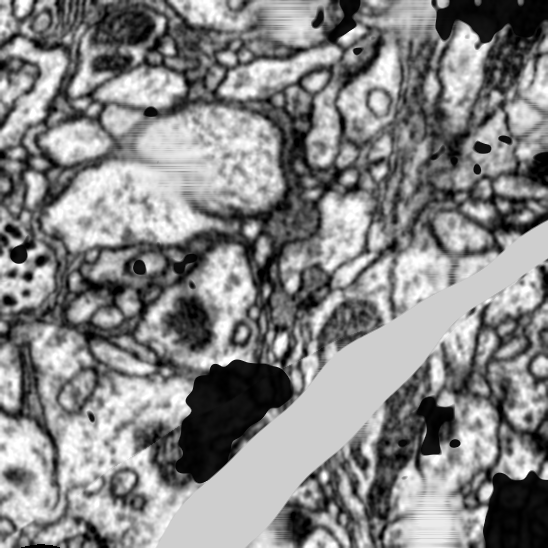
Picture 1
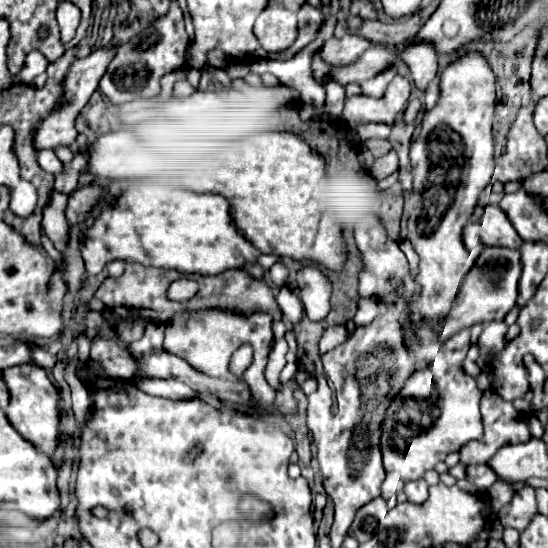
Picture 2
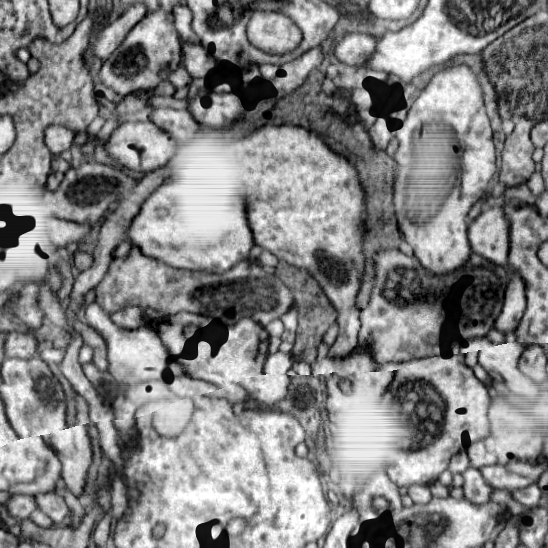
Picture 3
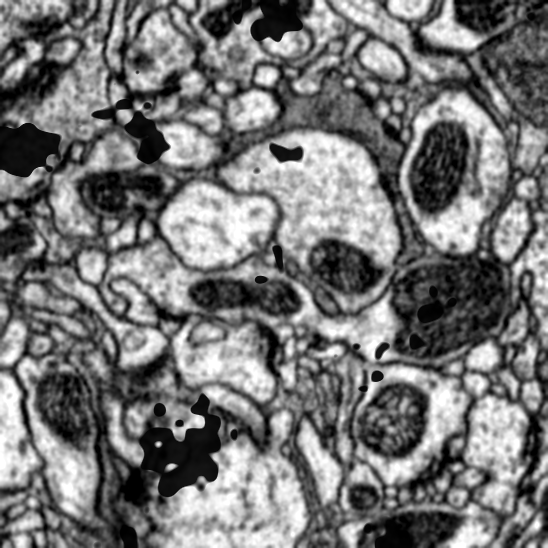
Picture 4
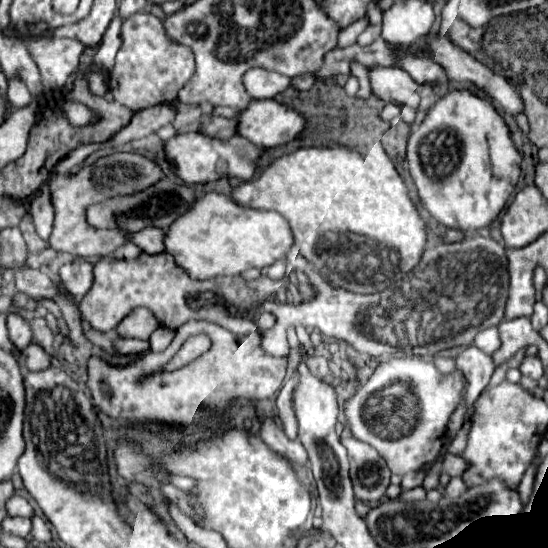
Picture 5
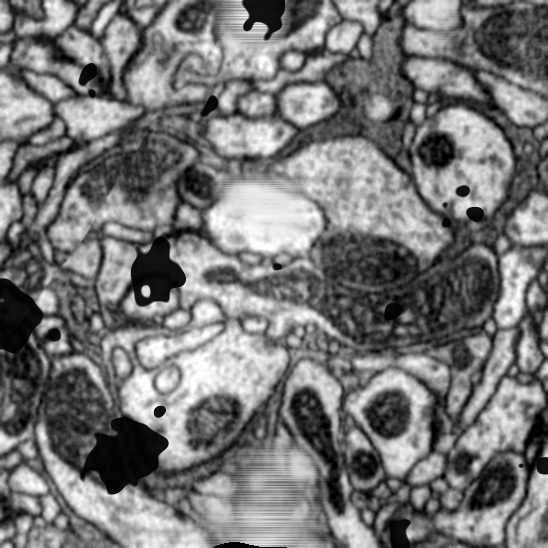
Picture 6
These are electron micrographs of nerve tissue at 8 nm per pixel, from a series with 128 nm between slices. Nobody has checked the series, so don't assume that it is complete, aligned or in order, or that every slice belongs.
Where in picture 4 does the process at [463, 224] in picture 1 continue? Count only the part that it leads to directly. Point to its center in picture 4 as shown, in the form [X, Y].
[514, 229]

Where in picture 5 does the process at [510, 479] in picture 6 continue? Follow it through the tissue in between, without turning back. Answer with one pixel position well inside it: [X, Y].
[399, 527]

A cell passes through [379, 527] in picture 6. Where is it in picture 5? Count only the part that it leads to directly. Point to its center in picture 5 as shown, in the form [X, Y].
[419, 494]

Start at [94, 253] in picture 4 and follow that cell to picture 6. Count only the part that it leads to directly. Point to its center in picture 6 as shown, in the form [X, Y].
[86, 259]

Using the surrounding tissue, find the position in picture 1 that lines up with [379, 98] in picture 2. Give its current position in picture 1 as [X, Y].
[366, 85]

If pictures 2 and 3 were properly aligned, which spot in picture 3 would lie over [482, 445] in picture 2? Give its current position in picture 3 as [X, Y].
[489, 453]

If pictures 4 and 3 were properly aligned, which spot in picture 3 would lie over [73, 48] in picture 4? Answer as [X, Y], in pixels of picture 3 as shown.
[63, 50]

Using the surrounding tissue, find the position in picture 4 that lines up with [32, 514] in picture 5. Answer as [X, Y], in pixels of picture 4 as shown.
[39, 503]

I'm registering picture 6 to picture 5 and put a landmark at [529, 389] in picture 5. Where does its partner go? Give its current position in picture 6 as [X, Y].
[530, 390]

